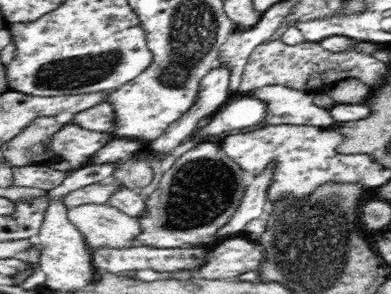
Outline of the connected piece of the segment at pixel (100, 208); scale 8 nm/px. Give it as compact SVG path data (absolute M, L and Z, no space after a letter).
M85 203L67 209L69 221L82 233L91 248L133 246L135 237L141 235L141 226L137 218L111 204L95 205Z

